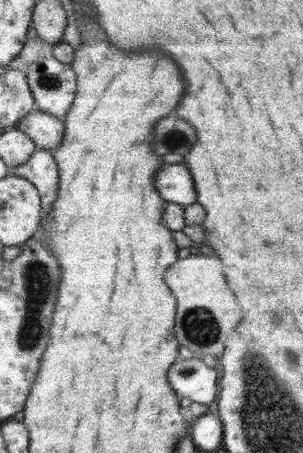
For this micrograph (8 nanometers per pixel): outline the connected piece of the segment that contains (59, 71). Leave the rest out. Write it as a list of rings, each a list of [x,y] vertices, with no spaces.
[[[42,57],[30,64],[28,80],[35,93],[37,110],[67,121],[78,97],[78,75],[72,63]]]

